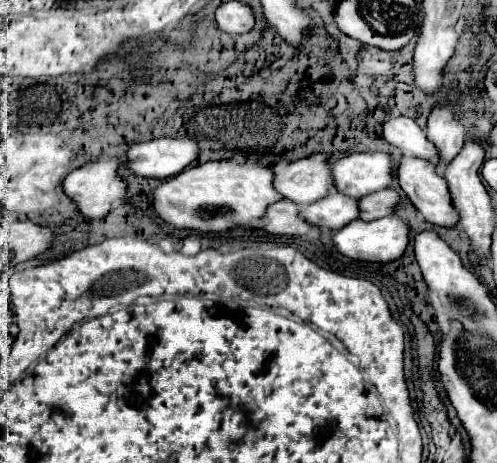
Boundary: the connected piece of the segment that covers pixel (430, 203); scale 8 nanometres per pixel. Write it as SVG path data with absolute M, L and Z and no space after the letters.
M405 155L397 167L397 179L409 201L427 221L433 225L457 227L457 215L453 215L447 183L433 163Z

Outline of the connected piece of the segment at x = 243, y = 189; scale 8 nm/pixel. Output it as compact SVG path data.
M209 161L187 167L179 175L165 179L153 189L153 211L175 229L193 229L199 233L221 233L253 219L261 219L269 203L281 195L273 189L273 173L255 161Z

